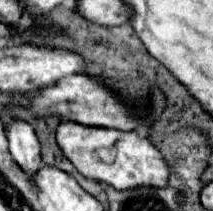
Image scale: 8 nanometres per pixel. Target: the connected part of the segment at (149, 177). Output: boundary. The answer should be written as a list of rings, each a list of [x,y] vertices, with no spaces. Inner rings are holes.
[[[63,120],[57,128],[57,144],[63,154],[71,160],[71,164],[89,180],[103,182],[117,190],[141,188],[141,184],[149,184],[149,188],[165,188],[169,180],[169,168],[163,154],[139,132],[123,132],[109,128],[89,128],[83,124],[75,124]]]

